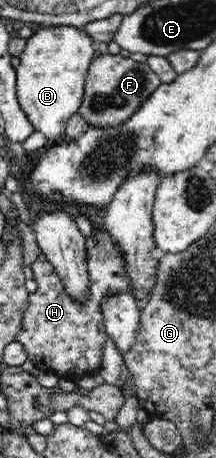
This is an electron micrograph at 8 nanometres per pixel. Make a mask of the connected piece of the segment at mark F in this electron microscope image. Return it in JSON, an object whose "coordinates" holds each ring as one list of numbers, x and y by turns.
{"coordinates":[[102,54,93,59,85,75,83,102,75,114,89,127,100,129,118,127,128,121,162,84,161,79,150,69,147,62,139,63,120,54]]}

